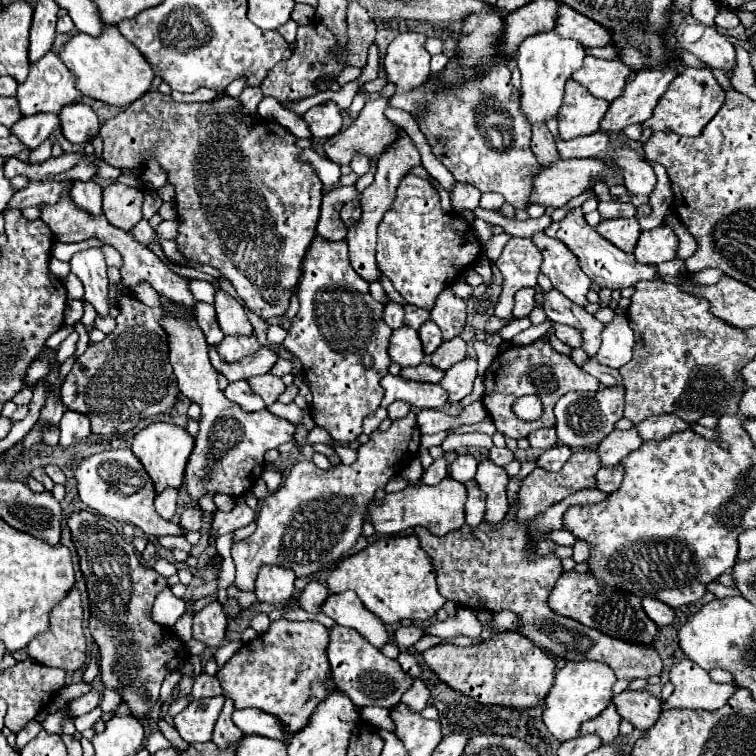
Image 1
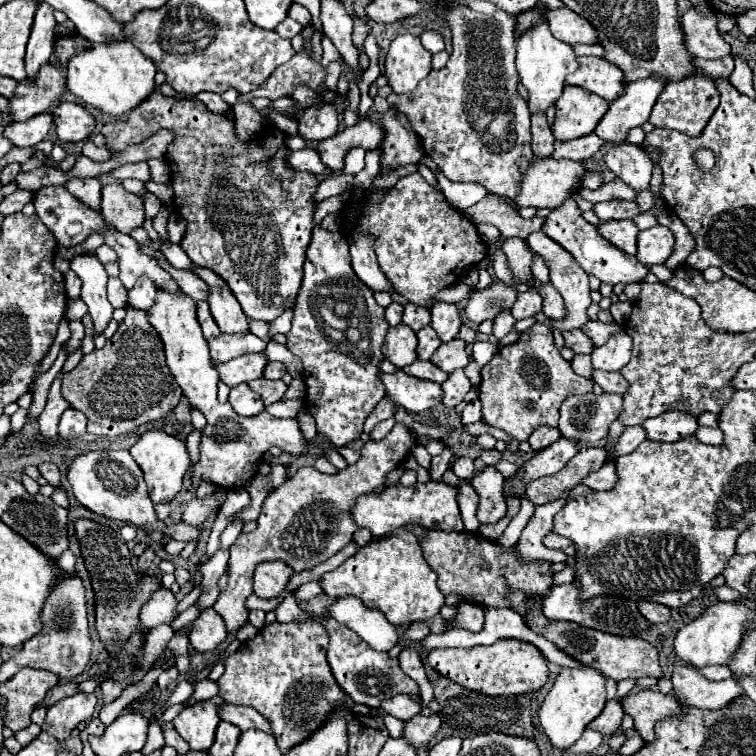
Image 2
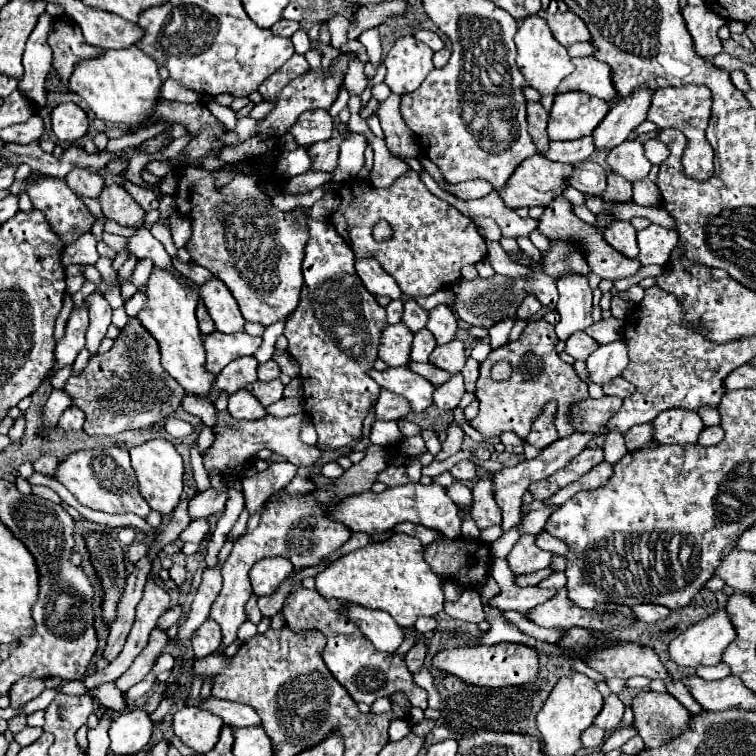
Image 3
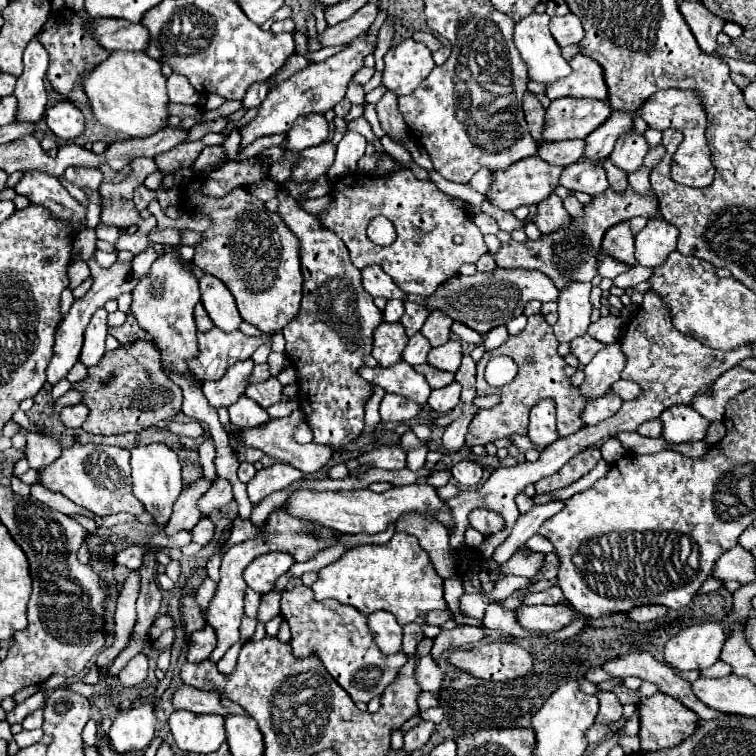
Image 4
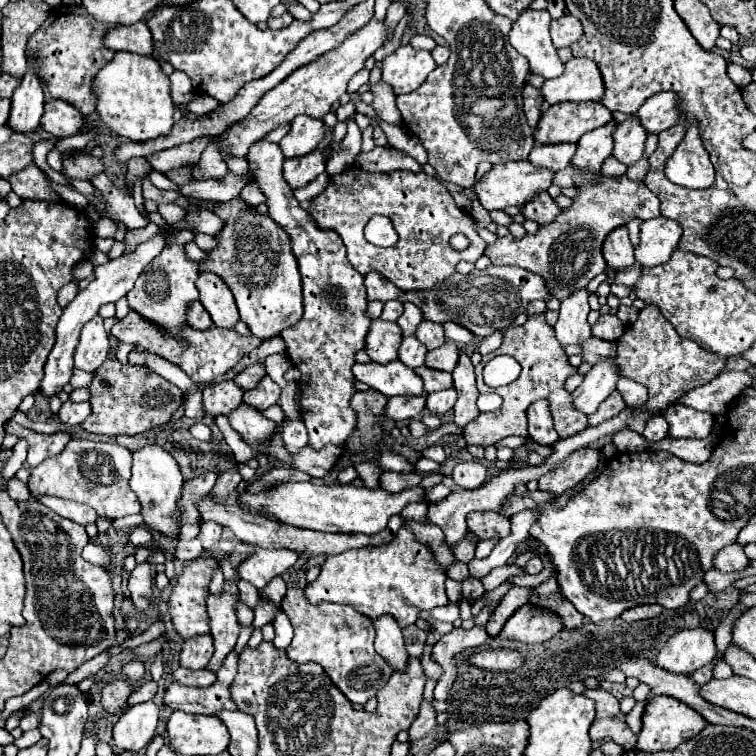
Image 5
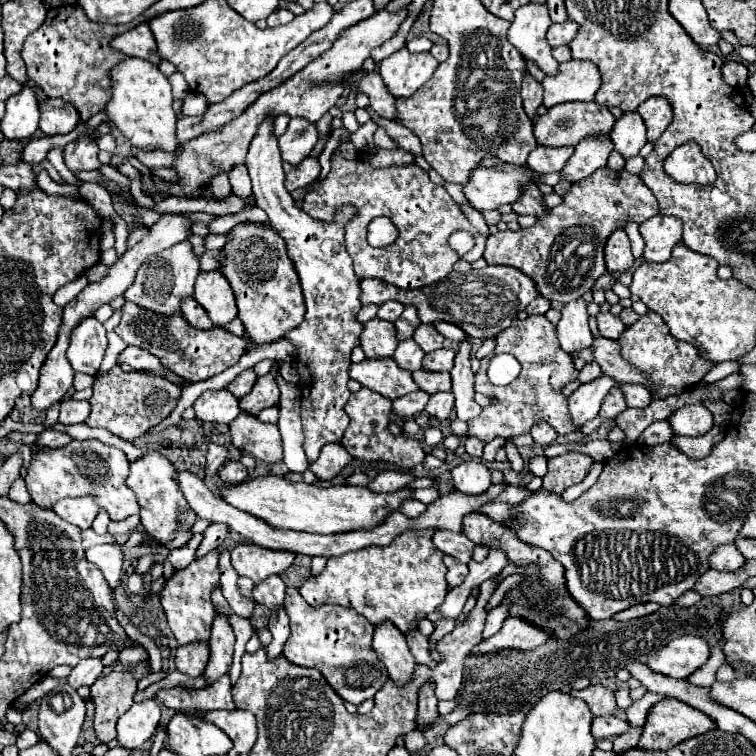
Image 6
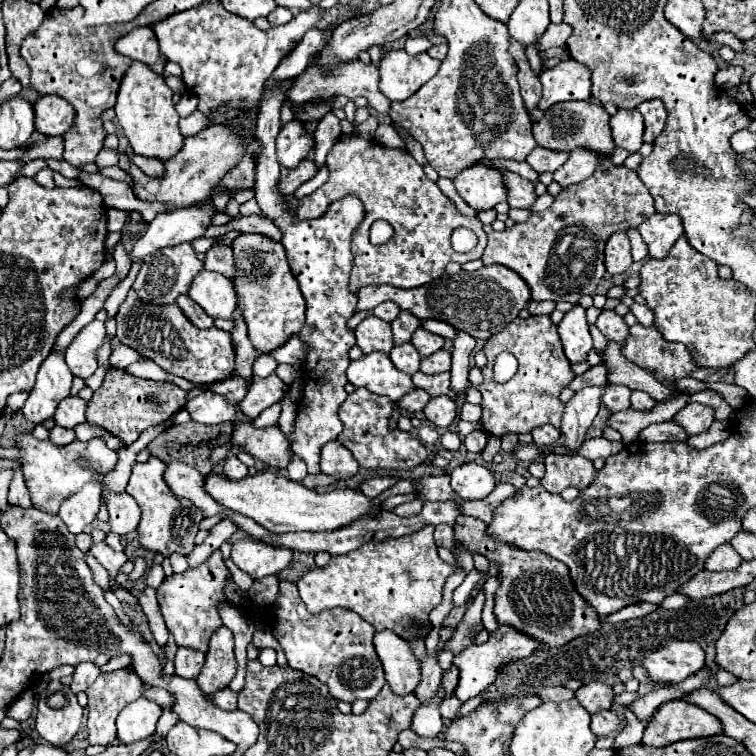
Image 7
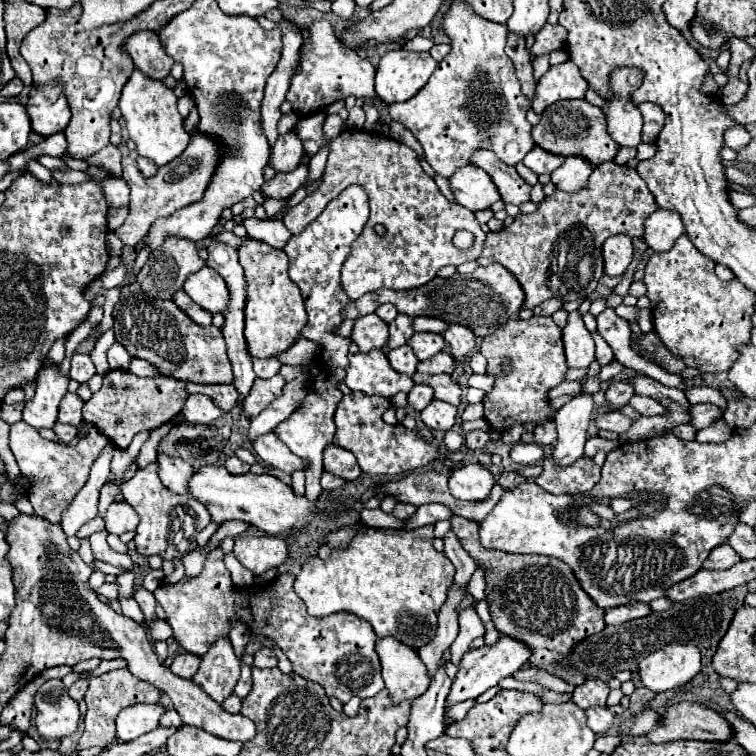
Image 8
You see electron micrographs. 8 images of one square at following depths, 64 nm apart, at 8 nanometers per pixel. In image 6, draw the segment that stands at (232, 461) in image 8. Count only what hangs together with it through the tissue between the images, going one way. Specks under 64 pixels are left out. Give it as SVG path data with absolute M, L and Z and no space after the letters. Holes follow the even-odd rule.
M226 462L224 468L220 468L218 476L220 476L220 482L228 488L228 486L236 486L236 484L244 482L248 472L240 462Z

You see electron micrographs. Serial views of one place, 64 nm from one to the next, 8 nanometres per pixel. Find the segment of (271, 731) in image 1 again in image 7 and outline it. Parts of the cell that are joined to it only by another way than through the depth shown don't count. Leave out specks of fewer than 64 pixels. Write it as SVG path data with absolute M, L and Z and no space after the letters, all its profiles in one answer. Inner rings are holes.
M154 686L154 688L150 688L144 696L146 696L148 700L160 704L162 708L172 708L172 706L176 704L176 696L174 696L172 692L164 690L164 688L156 688L156 686ZM222 688L214 694L206 696L214 706L222 708L222 710L236 710L236 694L230 688Z

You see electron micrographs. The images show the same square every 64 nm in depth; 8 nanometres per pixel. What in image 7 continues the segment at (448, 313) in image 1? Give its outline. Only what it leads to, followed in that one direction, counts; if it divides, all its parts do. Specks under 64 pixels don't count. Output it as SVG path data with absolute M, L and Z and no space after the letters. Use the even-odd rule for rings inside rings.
M418 328L412 336L412 344L416 346L416 350L422 354L422 356L430 356L434 352L438 352L442 346L444 346L444 338L442 336L436 336L432 332L428 332L426 328Z

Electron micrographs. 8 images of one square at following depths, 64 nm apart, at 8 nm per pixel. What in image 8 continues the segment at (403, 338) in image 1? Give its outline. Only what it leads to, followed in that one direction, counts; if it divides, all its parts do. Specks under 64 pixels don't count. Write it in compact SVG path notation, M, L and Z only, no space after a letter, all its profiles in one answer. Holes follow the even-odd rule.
M376 314L358 318L352 330L352 340L364 354L374 348L384 348L388 344L388 324L380 320Z

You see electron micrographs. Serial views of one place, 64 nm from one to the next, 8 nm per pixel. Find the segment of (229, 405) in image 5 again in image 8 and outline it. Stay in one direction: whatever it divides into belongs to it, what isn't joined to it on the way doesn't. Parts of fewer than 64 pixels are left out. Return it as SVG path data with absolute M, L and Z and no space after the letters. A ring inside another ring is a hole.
M192 394L188 396L188 402L182 408L182 414L188 422L194 424L212 424L214 420L222 418L226 412L222 408L218 408L214 404L214 400L210 400L204 394Z

